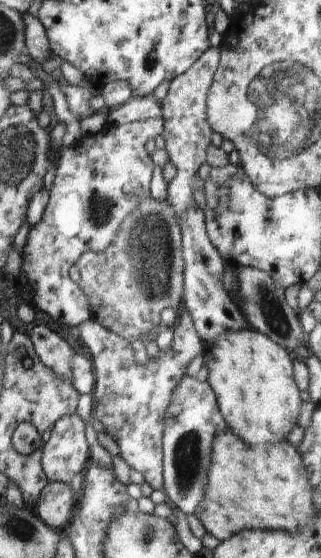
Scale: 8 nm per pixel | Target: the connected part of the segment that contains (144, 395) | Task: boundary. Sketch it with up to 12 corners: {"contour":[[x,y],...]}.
{"contour":[[179,309],[171,346],[141,366],[131,342],[79,325],[93,416],[153,490],[173,389],[204,344]]}

